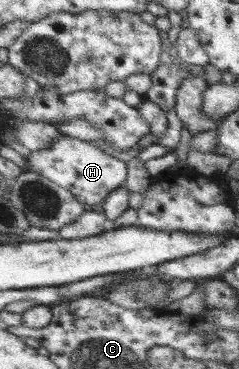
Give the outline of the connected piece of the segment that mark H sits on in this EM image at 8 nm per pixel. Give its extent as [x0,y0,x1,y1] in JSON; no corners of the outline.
[25,135,129,206]

